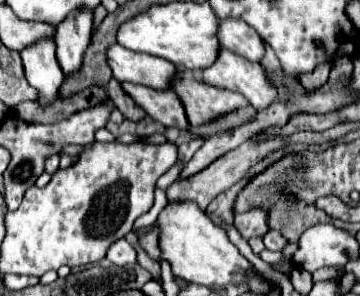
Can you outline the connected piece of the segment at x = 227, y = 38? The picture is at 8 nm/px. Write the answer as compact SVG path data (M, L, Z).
M219 19L219 31L217 31L219 45L245 57L255 63L261 63L263 59L263 41L261 37L241 19Z

